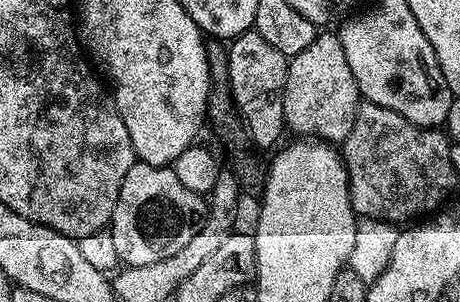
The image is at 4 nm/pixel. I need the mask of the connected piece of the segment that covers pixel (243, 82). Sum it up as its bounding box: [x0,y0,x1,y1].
[226,31,289,149]

